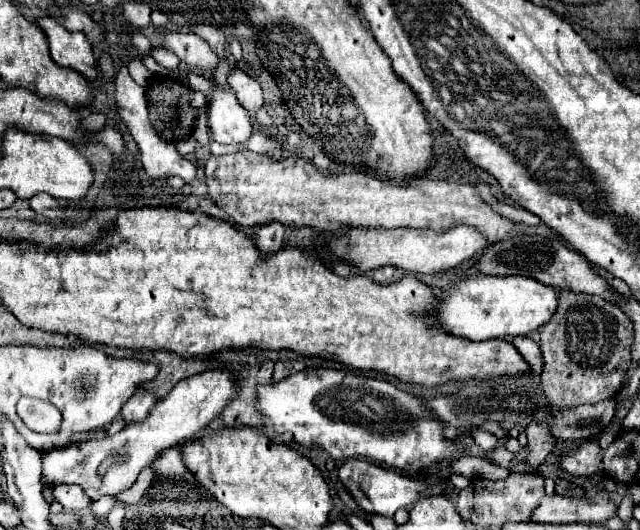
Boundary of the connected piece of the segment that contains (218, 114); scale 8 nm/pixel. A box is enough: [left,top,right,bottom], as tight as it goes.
[199,72,253,144]

